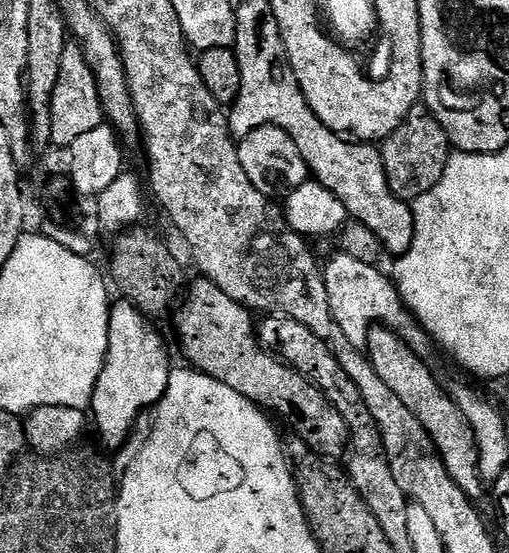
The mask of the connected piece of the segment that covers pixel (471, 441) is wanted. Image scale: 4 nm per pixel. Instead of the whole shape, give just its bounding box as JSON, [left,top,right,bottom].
[367,326,483,496]

